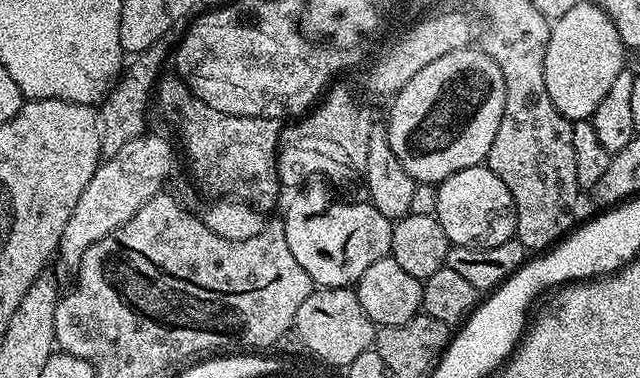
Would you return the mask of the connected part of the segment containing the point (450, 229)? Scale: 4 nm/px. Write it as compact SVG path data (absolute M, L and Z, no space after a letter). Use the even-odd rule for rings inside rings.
M487 166L458 170L439 184L436 190L436 221L446 230L449 245L467 248L502 246L516 234L516 207L506 182Z

